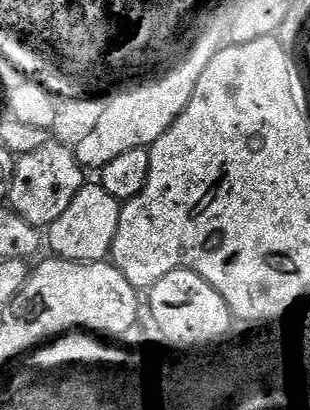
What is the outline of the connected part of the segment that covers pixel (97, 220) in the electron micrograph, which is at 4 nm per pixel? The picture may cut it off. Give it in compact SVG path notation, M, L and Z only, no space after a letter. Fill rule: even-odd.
M88 182L82 190L78 190L78 194L74 198L74 202L70 202L70 206L62 214L62 218L58 218L58 222L54 222L46 230L46 244L53 248L55 255L62 260L77 260L83 264L94 264L104 262L109 259L112 243L118 234L118 222L120 221L121 201L115 200L113 196L102 187L99 182Z

